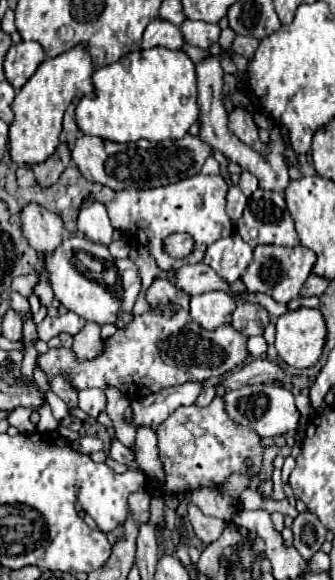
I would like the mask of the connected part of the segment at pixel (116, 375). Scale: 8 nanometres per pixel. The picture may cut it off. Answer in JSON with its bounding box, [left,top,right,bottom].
[38,279,250,399]

